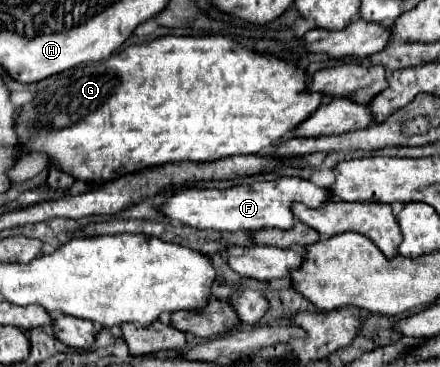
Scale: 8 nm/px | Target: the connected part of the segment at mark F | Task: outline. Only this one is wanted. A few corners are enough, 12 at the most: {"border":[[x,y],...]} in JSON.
{"border":[[277,177],[183,189],[161,211],[195,229],[291,229],[327,187]]}

